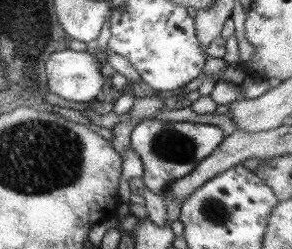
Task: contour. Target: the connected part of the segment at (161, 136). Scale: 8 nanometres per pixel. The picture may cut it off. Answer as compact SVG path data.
M150 118L141 120L132 129L130 148L142 161L141 180L144 187L156 195L163 196L168 186L192 172L192 169L204 160L204 157L210 155L224 137L222 131L212 124Z

